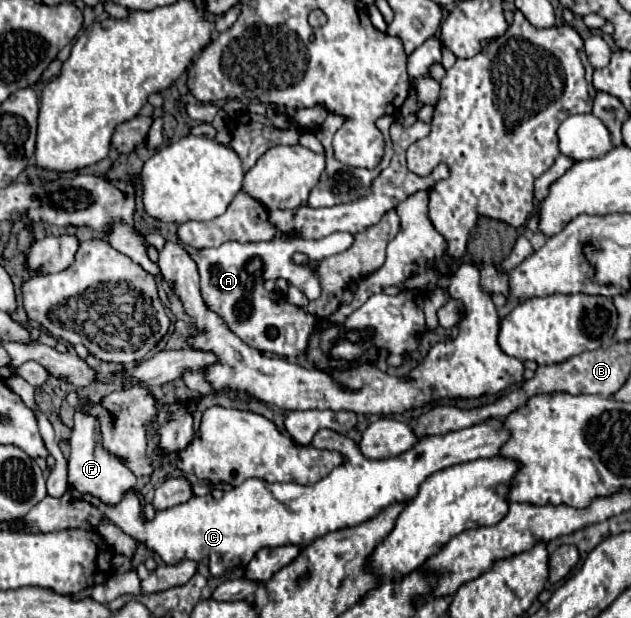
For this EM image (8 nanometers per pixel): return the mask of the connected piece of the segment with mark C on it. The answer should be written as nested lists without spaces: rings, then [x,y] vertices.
[[[490,419],[486,423],[480,425],[472,425],[468,429],[460,429],[460,431],[452,431],[452,433],[444,433],[444,435],[430,435],[430,437],[422,437],[414,447],[410,447],[408,451],[392,457],[392,459],[366,459],[358,445],[350,439],[344,437],[340,433],[334,433],[332,429],[320,429],[314,436],[311,445],[318,449],[328,449],[328,451],[338,451],[346,457],[346,461],[338,467],[334,467],[324,479],[320,479],[314,485],[298,485],[298,483],[266,483],[262,479],[246,479],[242,485],[234,487],[232,491],[220,491],[220,501],[208,493],[204,497],[190,497],[190,501],[176,505],[168,511],[158,511],[156,517],[152,521],[146,521],[140,513],[140,503],[138,503],[138,495],[136,491],[128,491],[124,495],[124,499],[116,505],[116,507],[106,507],[104,503],[100,503],[96,497],[92,495],[82,495],[76,491],[68,491],[64,497],[54,499],[54,497],[46,497],[44,501],[40,501],[26,517],[18,519],[24,523],[24,531],[34,531],[34,533],[52,533],[52,531],[64,531],[64,529],[84,529],[84,531],[92,531],[96,529],[98,521],[102,517],[108,517],[114,525],[118,525],[124,533],[128,533],[130,537],[134,537],[136,541],[146,543],[148,549],[152,549],[156,555],[160,555],[160,559],[166,565],[176,565],[180,561],[202,561],[209,559],[209,571],[213,576],[222,576],[230,567],[246,567],[248,561],[264,547],[282,547],[282,545],[298,545],[298,547],[306,547],[310,545],[310,541],[330,533],[330,531],[338,531],[344,527],[354,527],[362,521],[368,521],[370,517],[378,515],[384,507],[392,505],[392,503],[406,503],[410,499],[416,497],[418,487],[426,481],[426,477],[430,477],[436,471],[442,471],[446,467],[458,465],[458,463],[468,463],[468,461],[476,461],[476,459],[488,459],[488,457],[496,457],[502,443],[508,439],[506,429],[502,427],[502,421]]]

